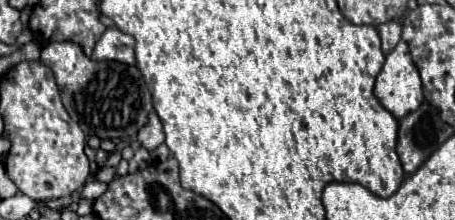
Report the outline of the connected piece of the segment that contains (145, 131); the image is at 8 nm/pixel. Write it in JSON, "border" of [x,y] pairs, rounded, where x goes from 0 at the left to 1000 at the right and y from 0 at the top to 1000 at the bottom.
{"border":[[[332,514],[327,523],[327,550],[323,568],[314,568],[314,586],[305,586],[305,641],[319,677],[341,677],[349,668],[358,641],[363,641],[363,605],[358,605],[358,577],[354,577],[354,550],[345,532],[345,514]]]}

